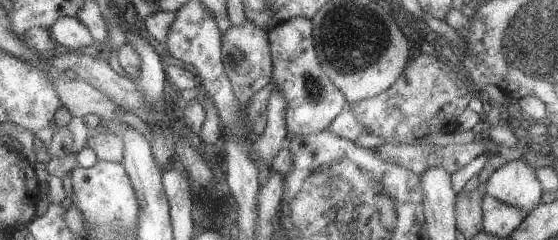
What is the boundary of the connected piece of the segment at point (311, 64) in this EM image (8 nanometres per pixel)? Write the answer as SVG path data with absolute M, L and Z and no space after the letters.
M296 17L274 27L269 35L275 62L272 85L275 89L279 89L289 101L289 109L285 115L289 142L297 135L303 137L303 135L311 135L327 129L331 121L347 105L342 91L334 85L334 82L327 77L326 71L322 69L311 33L313 33L311 21Z

